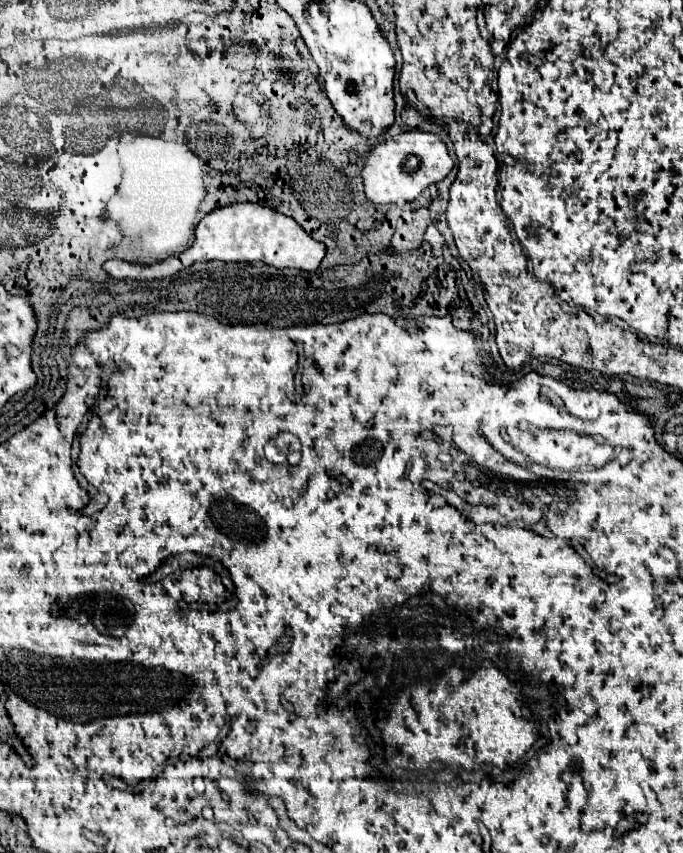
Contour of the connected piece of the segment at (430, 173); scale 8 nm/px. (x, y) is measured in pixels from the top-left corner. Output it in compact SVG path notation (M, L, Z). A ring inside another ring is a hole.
M404 132L382 144L378 144L366 158L362 178L364 192L374 204L406 204L412 202L426 186L440 182L452 170L454 162L448 154L446 144L430 132Z

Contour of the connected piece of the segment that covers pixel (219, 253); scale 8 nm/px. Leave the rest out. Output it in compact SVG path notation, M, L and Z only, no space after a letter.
M232 204L224 208L212 210L198 226L196 226L196 240L194 244L182 252L180 256L162 260L154 266L138 266L124 260L108 260L102 268L108 276L124 280L156 280L156 278L168 278L178 270L184 270L192 266L194 262L264 262L274 268L294 268L294 270L306 270L314 272L318 264L324 258L324 244L312 240L296 220L260 206L260 204Z

